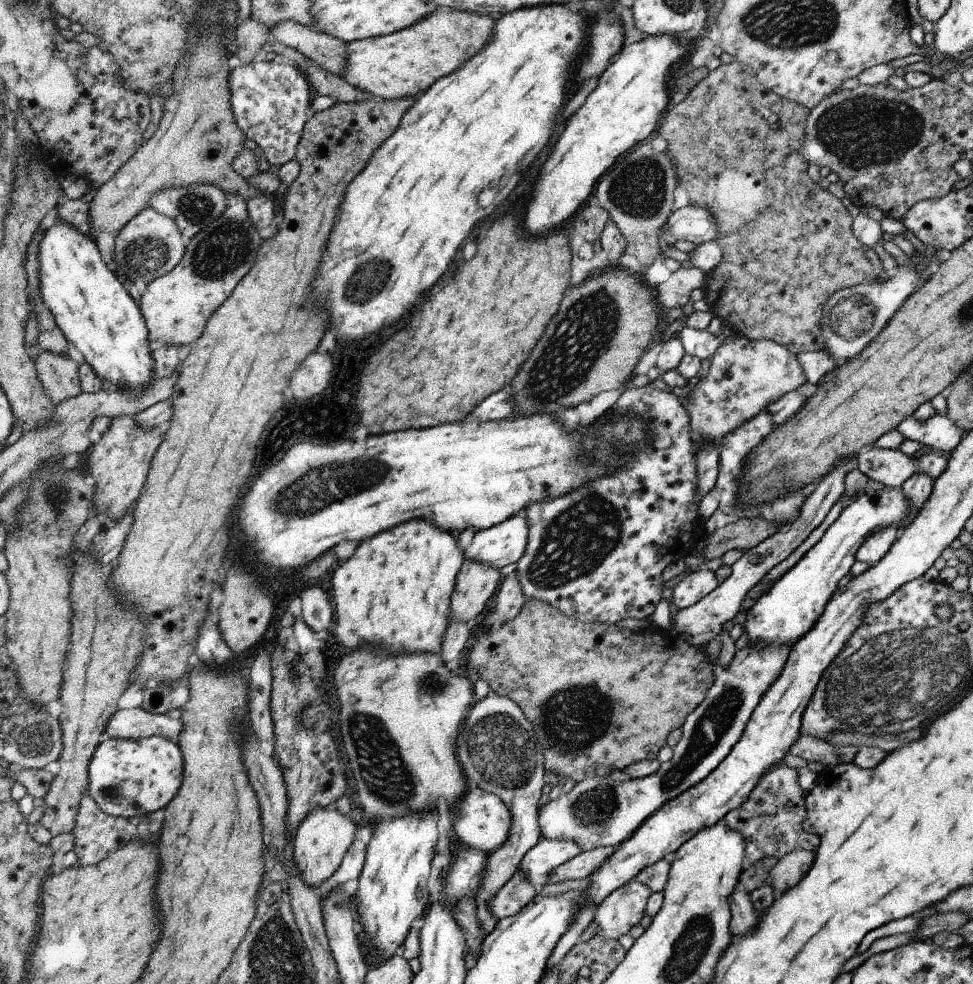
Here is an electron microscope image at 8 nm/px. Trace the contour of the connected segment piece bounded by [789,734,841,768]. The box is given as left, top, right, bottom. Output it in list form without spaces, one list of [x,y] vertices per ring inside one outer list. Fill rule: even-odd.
[[[802,734],[790,747],[790,754],[800,756],[807,762],[820,762],[827,768],[840,764],[840,756],[832,744],[806,734]]]

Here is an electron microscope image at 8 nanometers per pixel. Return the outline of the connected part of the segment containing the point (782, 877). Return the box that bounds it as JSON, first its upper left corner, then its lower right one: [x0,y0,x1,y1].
[768,850,815,892]

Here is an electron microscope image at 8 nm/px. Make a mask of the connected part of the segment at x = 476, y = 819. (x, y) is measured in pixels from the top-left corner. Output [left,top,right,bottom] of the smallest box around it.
[454,787,512,854]

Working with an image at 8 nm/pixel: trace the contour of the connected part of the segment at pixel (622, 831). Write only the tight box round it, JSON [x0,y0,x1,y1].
[538,642,792,851]

